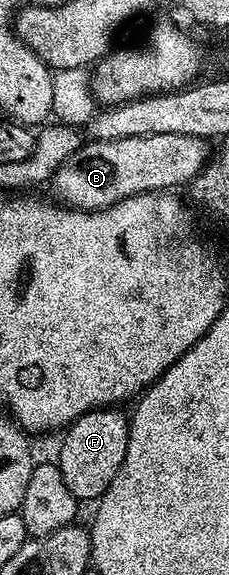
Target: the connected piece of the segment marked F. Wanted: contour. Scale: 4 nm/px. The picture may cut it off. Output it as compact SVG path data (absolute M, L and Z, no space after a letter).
M116 406L94 408L69 424L63 433L65 436L60 444L58 467L62 478L66 478L66 486L70 489L70 494L74 494L77 502L99 501L100 495L107 490L110 482L114 482L126 458L129 417L125 413L123 416L120 411L121 409Z

